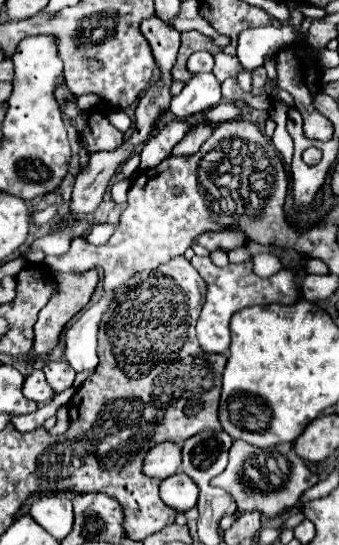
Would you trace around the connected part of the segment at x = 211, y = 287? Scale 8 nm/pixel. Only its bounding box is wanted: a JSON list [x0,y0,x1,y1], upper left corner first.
[190,255,300,353]

